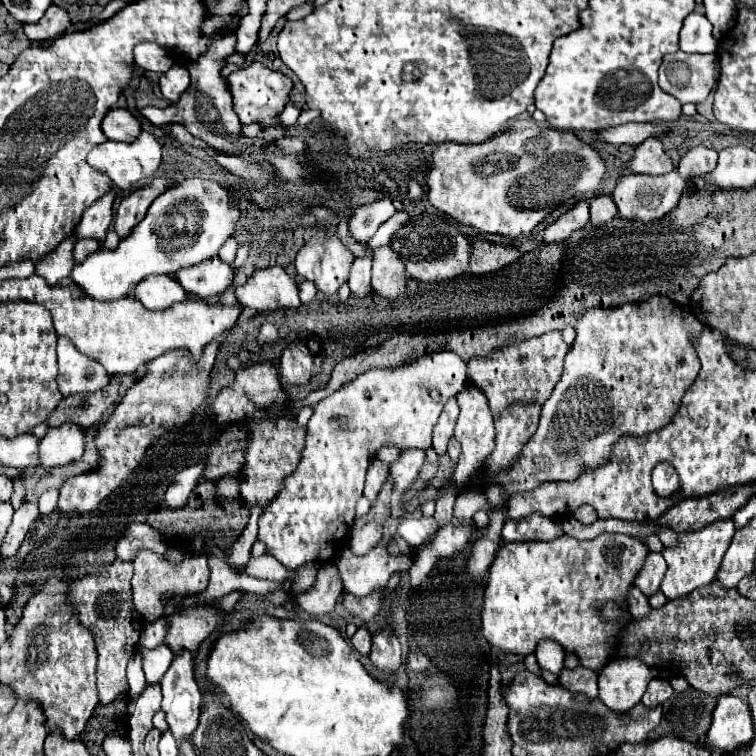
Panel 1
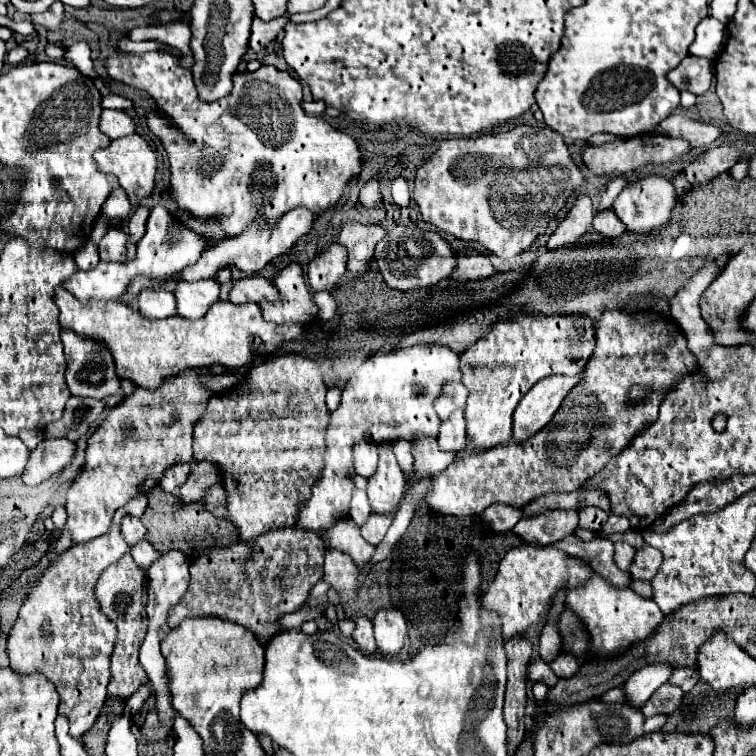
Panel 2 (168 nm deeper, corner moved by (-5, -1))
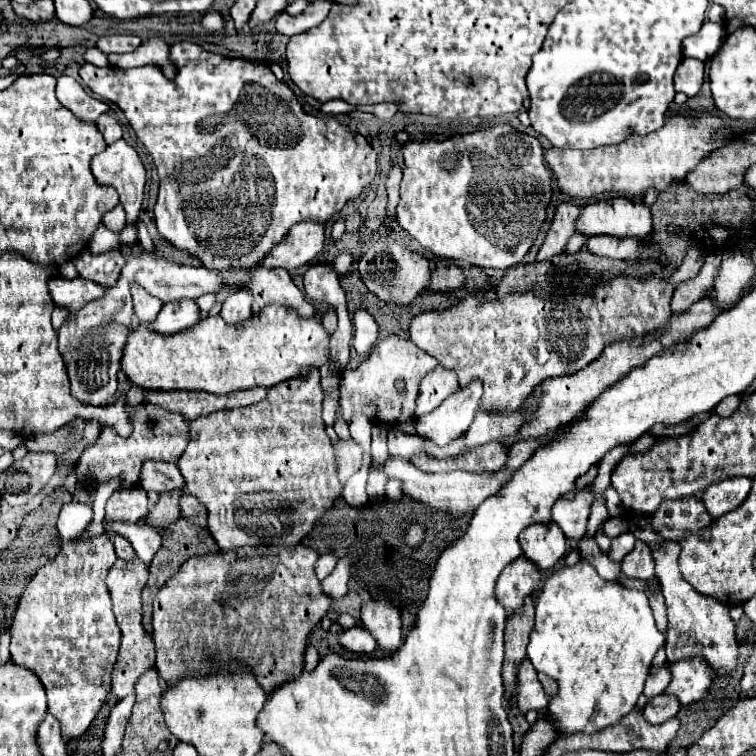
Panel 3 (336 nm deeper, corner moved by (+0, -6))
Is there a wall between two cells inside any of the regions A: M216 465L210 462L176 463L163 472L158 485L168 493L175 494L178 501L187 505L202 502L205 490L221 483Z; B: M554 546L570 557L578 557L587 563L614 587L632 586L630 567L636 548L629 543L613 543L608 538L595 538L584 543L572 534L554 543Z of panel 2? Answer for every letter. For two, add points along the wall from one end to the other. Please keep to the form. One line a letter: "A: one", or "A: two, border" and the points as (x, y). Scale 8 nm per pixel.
A: two, border (190, 464), (186, 478), (175, 490), (175, 493)
B: two, border (614, 543), (614, 562), (622, 570), (629, 572)

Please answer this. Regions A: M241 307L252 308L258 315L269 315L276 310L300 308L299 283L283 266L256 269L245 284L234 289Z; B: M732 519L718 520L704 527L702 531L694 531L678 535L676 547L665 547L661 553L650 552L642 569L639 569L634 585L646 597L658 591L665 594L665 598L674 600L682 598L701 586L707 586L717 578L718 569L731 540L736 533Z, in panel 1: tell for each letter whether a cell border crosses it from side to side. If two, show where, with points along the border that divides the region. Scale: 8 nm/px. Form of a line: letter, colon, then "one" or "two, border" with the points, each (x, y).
A: one
B: two, border (661, 552), (666, 563), (666, 569), (659, 585), (660, 590)

